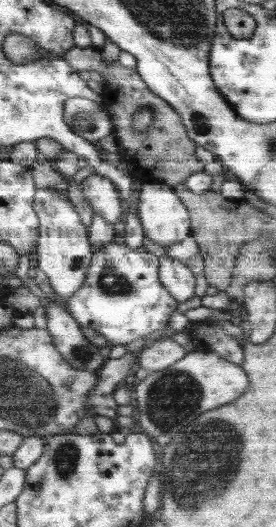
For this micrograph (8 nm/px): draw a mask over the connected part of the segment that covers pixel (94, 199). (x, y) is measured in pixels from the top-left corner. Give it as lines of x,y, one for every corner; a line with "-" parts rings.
92,175
81,183
85,200
91,206
92,212
100,214
107,222
112,225
119,220
123,214
121,208
121,198
117,192
117,186
109,178

